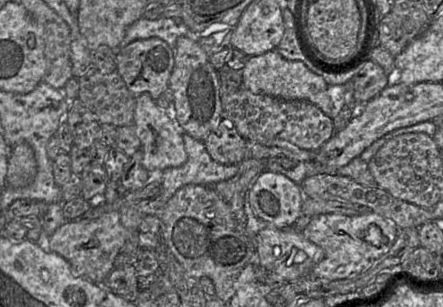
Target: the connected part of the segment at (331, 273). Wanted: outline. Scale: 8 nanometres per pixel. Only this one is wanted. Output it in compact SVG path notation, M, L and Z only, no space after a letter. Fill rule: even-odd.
M374 212L356 216L336 213L314 216L302 234L323 249L324 257L312 268L309 277L334 281L357 276L368 270L377 259L390 250L398 230L394 221Z

